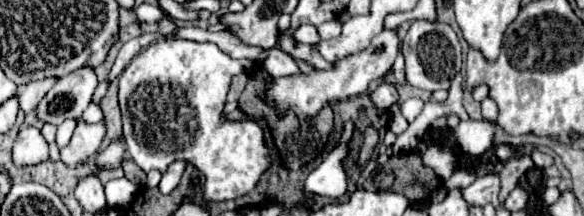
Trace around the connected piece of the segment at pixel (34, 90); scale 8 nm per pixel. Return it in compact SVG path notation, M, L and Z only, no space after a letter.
M49 77L49 79L43 79L43 81L33 81L33 83L27 83L25 87L23 87L23 91L19 93L19 109L27 115L27 113L31 113L35 107L37 107L37 103L45 97L45 93L51 89L51 85L55 83L57 79L55 77Z

